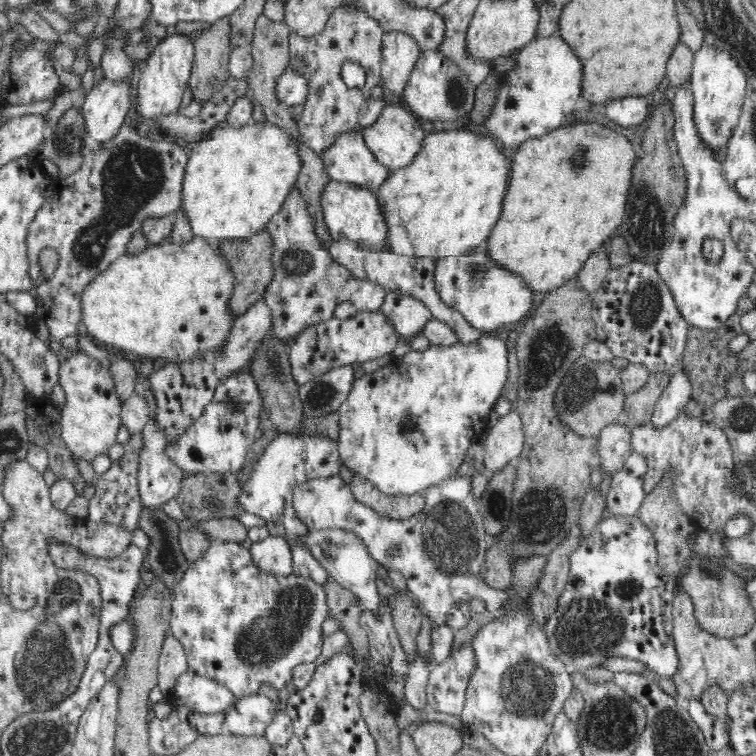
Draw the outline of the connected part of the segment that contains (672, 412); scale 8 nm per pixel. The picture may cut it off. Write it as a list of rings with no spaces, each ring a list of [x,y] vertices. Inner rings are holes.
[[[684,368],[669,376],[664,392],[660,395],[654,408],[650,423],[658,427],[671,423],[676,415],[683,412],[690,400],[692,385]]]

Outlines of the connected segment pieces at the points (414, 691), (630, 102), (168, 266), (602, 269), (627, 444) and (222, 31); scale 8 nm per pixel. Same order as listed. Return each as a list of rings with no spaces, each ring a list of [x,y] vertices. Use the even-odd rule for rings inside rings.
[[[416,652],[404,686],[406,700],[416,710],[428,710],[427,682],[431,673],[430,664],[424,662]]]
[[[644,97],[612,99],[603,108],[603,118],[624,127],[636,126],[645,120],[649,109]]]
[[[194,235],[179,245],[167,241],[149,245],[136,255],[122,254],[82,294],[83,322],[88,336],[106,347],[116,346],[143,358],[174,364],[194,360],[199,353],[227,345],[226,338],[237,320],[228,307],[234,292],[234,271],[216,245],[216,241]]]
[[[606,244],[594,250],[577,274],[577,281],[584,292],[591,294],[603,286],[610,269]]]
[[[621,421],[605,426],[597,439],[598,465],[603,474],[616,474],[632,452],[630,430]]]
[[[222,17],[215,23],[211,23],[209,29],[197,32],[193,36],[195,44],[195,62],[189,79],[192,90],[192,102],[208,103],[212,98],[217,96],[220,90],[228,84],[232,78],[229,72],[229,57],[232,52],[229,42],[229,17]]]

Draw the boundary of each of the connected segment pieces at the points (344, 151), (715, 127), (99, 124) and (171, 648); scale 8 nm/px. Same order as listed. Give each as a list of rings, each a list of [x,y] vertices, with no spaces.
[[[359,128],[338,134],[334,144],[323,154],[320,154],[320,159],[324,161],[324,167],[331,181],[348,182],[373,193],[378,192],[392,174],[387,166],[382,165],[374,157],[374,153],[368,148]]]
[[[706,43],[694,53],[690,90],[694,98],[694,123],[697,136],[709,150],[726,148],[734,133],[747,98],[748,80],[730,53]]]
[[[104,79],[86,92],[82,105],[86,140],[91,138],[96,145],[106,144],[118,134],[129,111],[132,79],[120,83]]]
[[[170,628],[162,643],[161,654],[158,662],[157,685],[162,693],[167,693],[175,685],[175,680],[180,673],[189,669],[182,643],[172,635]]]

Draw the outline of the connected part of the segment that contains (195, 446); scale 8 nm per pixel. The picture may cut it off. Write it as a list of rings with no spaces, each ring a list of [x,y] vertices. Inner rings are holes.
[[[236,373],[226,377],[217,384],[213,392],[213,398],[204,407],[202,414],[189,426],[184,434],[168,444],[168,457],[178,463],[180,469],[184,470],[184,474],[187,476],[200,473],[226,474],[236,472],[244,466],[248,449],[259,436],[259,424],[261,423],[259,416],[262,408],[262,398],[253,381],[254,377],[246,373]]]

